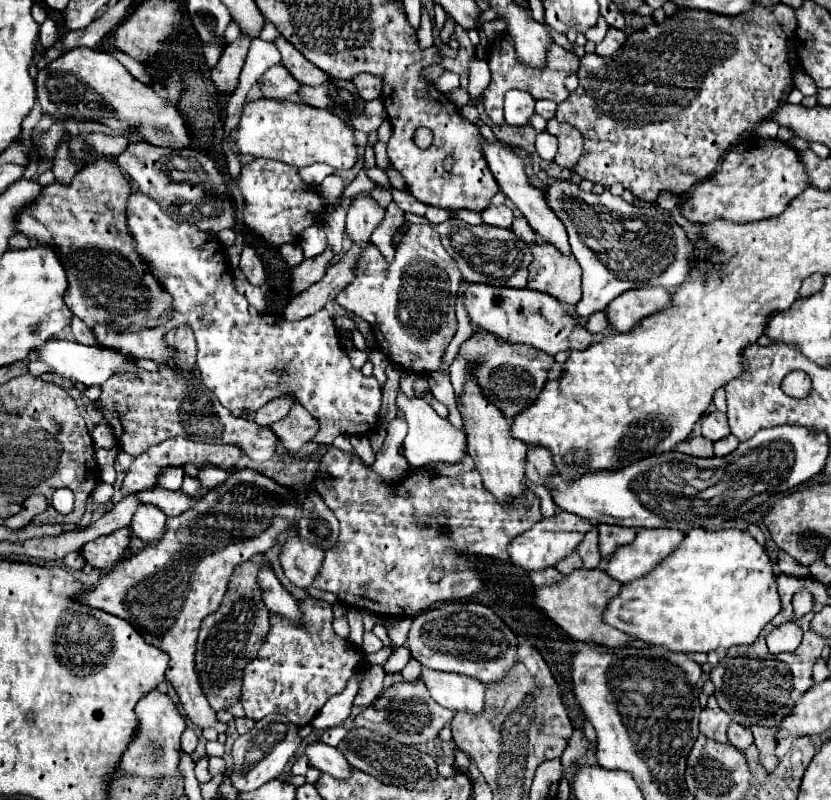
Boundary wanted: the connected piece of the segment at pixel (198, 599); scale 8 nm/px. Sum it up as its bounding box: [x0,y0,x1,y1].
[76,469,300,733]

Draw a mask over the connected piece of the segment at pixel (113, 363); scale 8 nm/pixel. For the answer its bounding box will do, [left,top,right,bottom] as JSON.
[38,339,138,385]

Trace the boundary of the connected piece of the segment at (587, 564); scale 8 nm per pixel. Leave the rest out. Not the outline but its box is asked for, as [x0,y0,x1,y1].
[578,527,600,569]

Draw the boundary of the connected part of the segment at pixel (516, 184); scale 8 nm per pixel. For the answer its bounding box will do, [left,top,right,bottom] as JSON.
[482,139,570,253]

